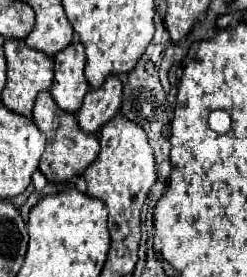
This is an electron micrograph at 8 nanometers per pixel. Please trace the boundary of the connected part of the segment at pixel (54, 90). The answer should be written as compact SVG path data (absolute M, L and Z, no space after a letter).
M71 42L65 50L55 56L55 78L49 88L53 100L61 110L77 112L83 96L89 90L89 82L83 76L85 50L81 42Z

